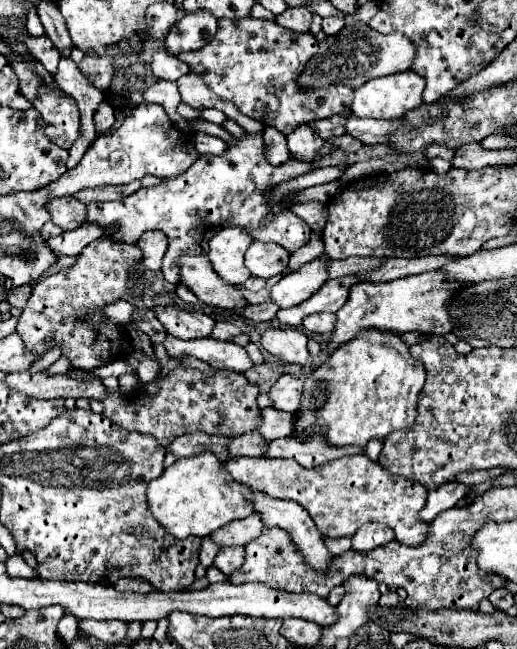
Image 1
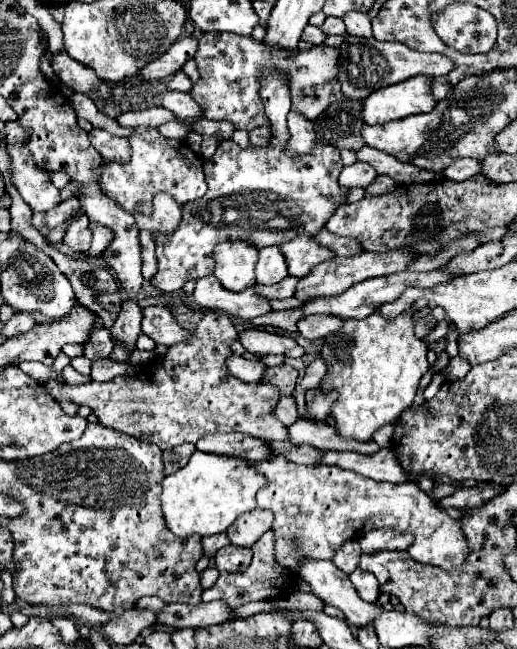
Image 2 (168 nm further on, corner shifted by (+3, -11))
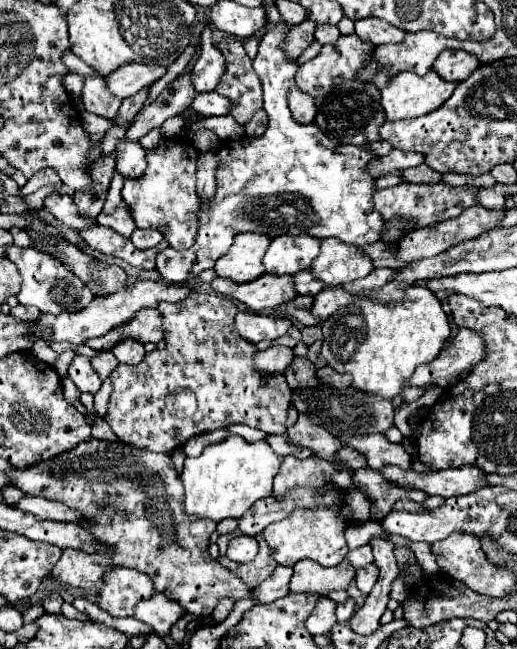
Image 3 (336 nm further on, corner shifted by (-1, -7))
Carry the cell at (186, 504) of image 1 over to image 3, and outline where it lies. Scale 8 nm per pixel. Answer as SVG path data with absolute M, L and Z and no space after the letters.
M231 435L225 443L213 443L203 449L199 457L185 459L181 473L185 499L183 511L187 515L207 517L215 523L223 519L239 519L257 499L269 497L273 489L273 477L277 475L281 457L265 443L247 443L239 435Z

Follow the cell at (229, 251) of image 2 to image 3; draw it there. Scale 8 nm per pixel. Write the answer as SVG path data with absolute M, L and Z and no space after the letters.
M259 233L235 235L231 249L215 263L215 273L235 283L247 283L257 279L265 273L261 259L269 247L269 241L271 239L267 235Z

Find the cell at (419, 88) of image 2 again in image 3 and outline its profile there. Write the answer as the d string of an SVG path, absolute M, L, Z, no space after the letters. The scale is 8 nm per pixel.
M403 71L395 75L395 79L381 89L381 105L387 121L397 119L415 119L439 109L455 91L455 83L443 81L435 71L427 71L427 75L415 75L413 71Z

